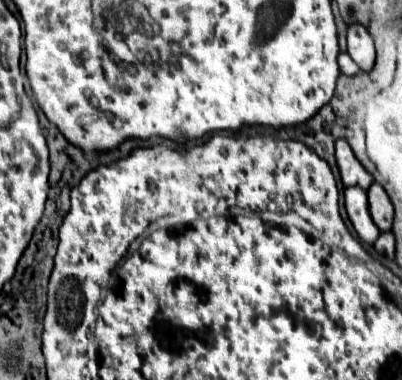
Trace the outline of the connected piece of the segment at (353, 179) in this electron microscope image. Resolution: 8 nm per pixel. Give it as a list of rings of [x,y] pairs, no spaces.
[[[344,138],[336,140],[336,162],[344,186],[360,186],[366,190],[374,182],[372,174],[356,160],[350,144]]]

